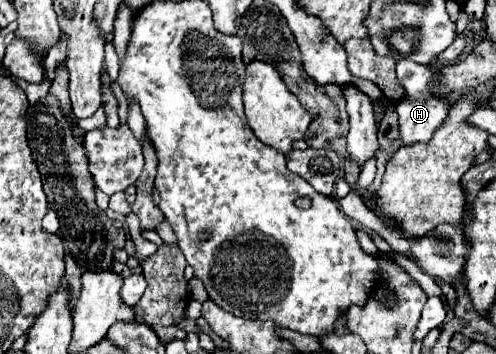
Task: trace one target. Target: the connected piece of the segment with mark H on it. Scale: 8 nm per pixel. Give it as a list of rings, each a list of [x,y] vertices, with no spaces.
[[[403,58],[397,62],[397,78],[407,90],[407,96],[401,98],[395,106],[399,114],[399,132],[403,144],[427,142],[429,138],[433,138],[433,132],[447,120],[451,108],[451,100],[447,96],[437,96],[437,68],[431,64],[417,64],[409,58]]]

